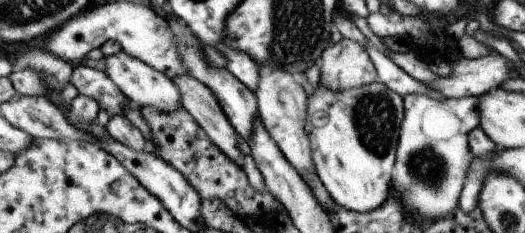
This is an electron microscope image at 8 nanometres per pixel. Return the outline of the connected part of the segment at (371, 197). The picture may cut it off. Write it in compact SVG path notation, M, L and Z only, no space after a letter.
M375 81L372 85L334 91L318 85L308 97L306 133L312 143L314 167L329 195L342 207L356 213L368 213L382 207L393 185L393 169L397 161L397 147L401 137L401 125L405 120L405 97L394 93L388 85Z

